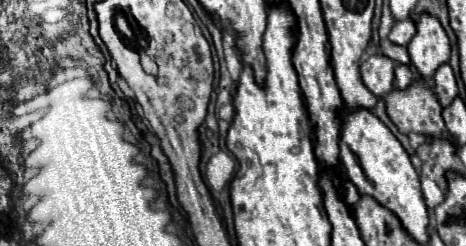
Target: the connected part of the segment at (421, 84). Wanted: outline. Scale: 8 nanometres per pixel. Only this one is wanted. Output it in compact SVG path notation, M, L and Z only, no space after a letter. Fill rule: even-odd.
M420 78L414 80L408 88L398 90L394 88L392 92L388 92L384 96L386 102L386 112L390 116L390 120L394 122L394 126L402 132L402 134L422 134L428 138L438 138L438 140L448 140L448 132L446 132L446 124L442 120L442 104L436 100L434 94L434 84L430 84L430 80Z

